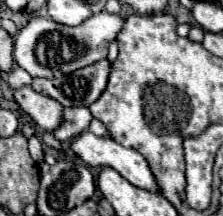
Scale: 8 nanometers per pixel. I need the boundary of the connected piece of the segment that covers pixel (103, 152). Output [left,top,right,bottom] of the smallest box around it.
[72,131,158,193]

